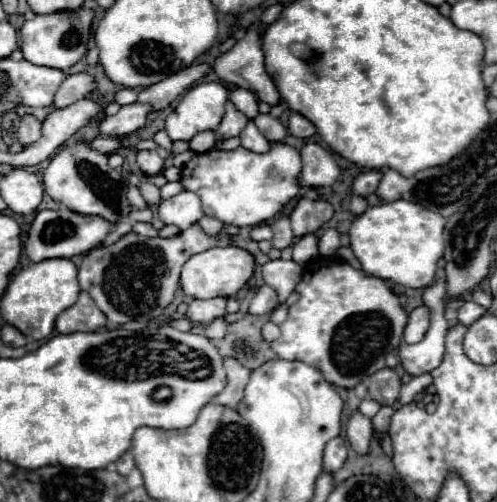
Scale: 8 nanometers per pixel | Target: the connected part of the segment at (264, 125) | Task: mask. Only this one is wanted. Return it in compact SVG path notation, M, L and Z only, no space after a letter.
M258 114L254 118L254 124L258 126L258 130L270 140L270 142L282 142L284 136L288 134L288 130L282 126L282 122L278 118L272 118L270 114Z

